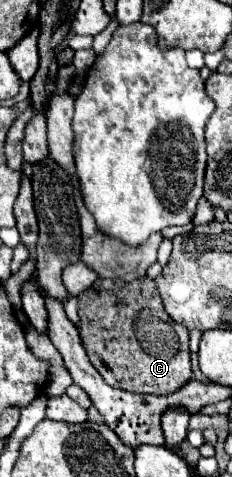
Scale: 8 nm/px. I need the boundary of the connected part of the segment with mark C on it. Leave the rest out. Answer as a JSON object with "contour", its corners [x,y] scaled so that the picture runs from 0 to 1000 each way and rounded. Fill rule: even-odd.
{"contour":[[[647,579],[569,591],[534,591],[517,583],[414,587],[379,608],[336,616],[336,662],[345,662],[345,704],[379,738],[379,751],[483,813],[517,813],[578,826],[716,830],[784,813],[828,792],[810,692],[716,658],[672,591]]]}

